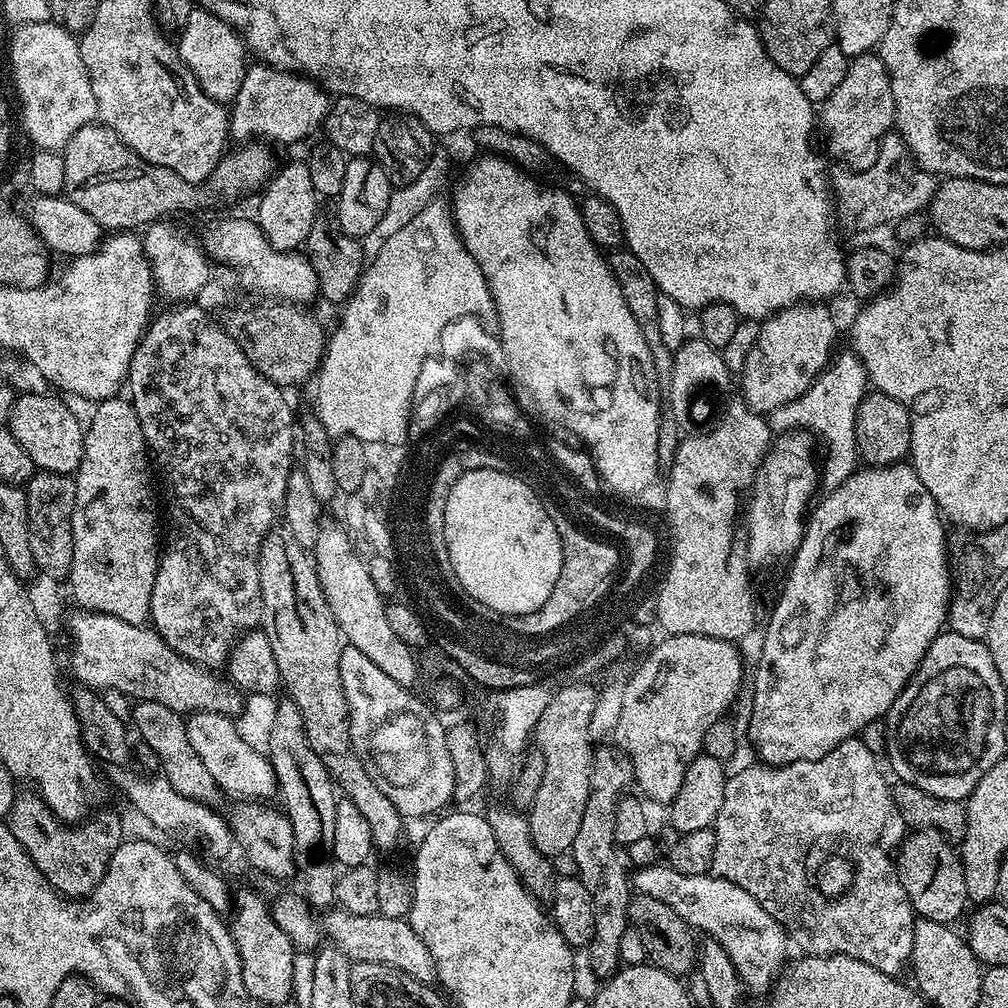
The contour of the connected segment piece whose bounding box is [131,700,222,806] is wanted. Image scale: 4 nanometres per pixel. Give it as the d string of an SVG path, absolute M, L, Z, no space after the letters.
M138 700L131 705L132 724L131 727L140 731L140 736L145 745L152 748L153 754L159 760L159 771L169 780L170 786L185 795L186 798L196 800L206 805L215 805L215 800L222 796L220 787L210 778L206 766L202 766L202 758L194 754L194 746L190 746L188 727L183 715L170 706L162 706L162 702L150 702L149 700Z

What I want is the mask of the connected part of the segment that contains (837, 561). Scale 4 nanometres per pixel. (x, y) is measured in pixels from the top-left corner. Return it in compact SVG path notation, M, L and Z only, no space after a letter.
M901 462L886 465L884 467L872 467L872 542L870 542L870 544L868 544L868 548L866 548L866 550L872 550L872 552L870 552L870 560L866 560L866 564L864 564L864 566L868 566L868 562L870 562L870 566L872 566L872 568L870 568L870 574L872 574L872 592L870 592L870 598L864 598L864 600L860 600L860 602L854 602L854 594L844 594L844 588L848 588L848 590L854 590L854 588L866 588L866 580L868 580L868 576L864 578L864 566L862 566L862 562L860 562L860 560L852 560L852 548L854 548L854 526L844 524L844 526L838 526L838 530L836 530L834 534L828 534L826 542L822 544L822 554L820 554L820 558L816 558L814 566L812 566L808 572L800 574L794 565L791 563L787 565L787 577L784 580L784 589L781 590L780 597L777 598L776 605L773 606L772 613L768 616L768 625L764 628L764 645L760 648L760 661L756 664L756 677L752 680L752 717L748 720L748 736L752 739L752 744L756 747L757 754L760 755L757 757L759 757L763 763L779 766L781 764L789 764L790 762L798 762L799 760L817 760L826 754L830 754L830 750L834 750L842 742L859 737L868 723L874 722L875 720L883 721L885 717L887 717L888 712L892 708L892 703L896 701L900 691L902 691L902 689L907 686L909 680L912 679L913 674L915 674L918 670L918 666L926 654L926 650L934 642L934 638L940 635L946 624L948 601L952 590L952 582L950 579L950 549L948 547L948 536L946 535L946 531L944 532L944 524L946 525L946 520L940 511L940 507L938 507L934 502L934 498L930 494L930 490L926 490L926 486L922 486L922 482L918 478L918 474L912 469L911 463Z

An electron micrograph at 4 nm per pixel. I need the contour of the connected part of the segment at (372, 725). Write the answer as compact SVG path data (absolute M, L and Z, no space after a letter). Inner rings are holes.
M351 646L341 647L340 661L338 662L338 670L342 674L342 690L346 694L346 706L348 707L348 729L350 730L350 738L352 739L352 750L354 755L358 757L366 766L366 774L370 774L370 778L374 778L374 786L378 786L378 790L382 790L382 794L386 794L386 798L390 798L390 802L394 802L394 806L405 818L411 816L428 816L431 812L439 813L441 810L449 807L448 800L453 799L452 791L454 790L454 762L450 757L450 750L446 748L446 728L440 725L440 720L419 700L415 695L415 691L398 686L398 682L394 682L394 678L389 678L386 674L382 674L382 670L378 670L378 666L374 666L374 662L370 662L370 658L366 658L366 654L362 654L362 650Z

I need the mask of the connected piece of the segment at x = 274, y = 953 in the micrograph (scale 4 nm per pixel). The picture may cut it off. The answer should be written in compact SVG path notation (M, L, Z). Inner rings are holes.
M252 888L237 891L234 911L230 916L230 931L240 951L245 993L264 1004L280 1004L284 999L289 999L292 996L294 962L298 952L278 922L274 922L269 901L264 901Z

